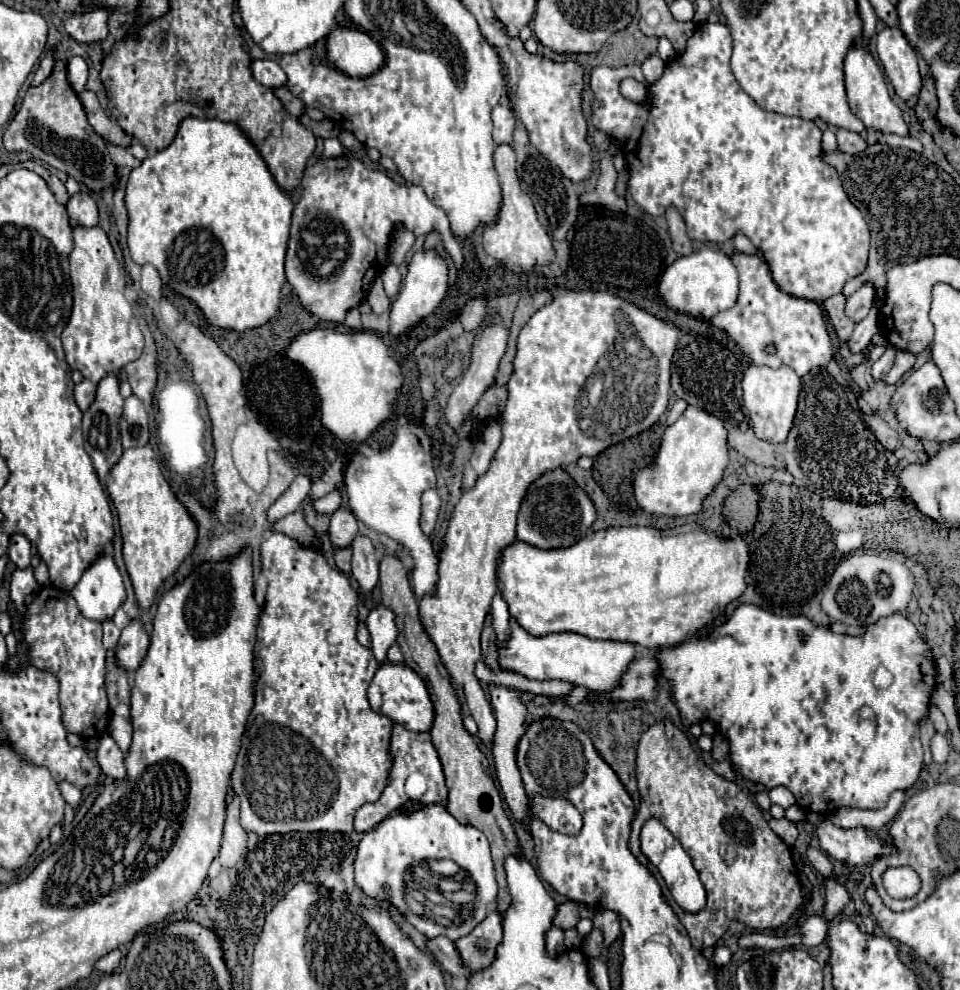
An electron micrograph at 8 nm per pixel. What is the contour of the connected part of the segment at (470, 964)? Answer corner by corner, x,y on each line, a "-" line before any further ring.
493,910
487,914
487,918
481,924
477,924
477,928
473,928
471,934
455,940
455,948
471,974
481,972
489,964
493,964
497,946
501,944
503,936
501,920
503,920
501,914

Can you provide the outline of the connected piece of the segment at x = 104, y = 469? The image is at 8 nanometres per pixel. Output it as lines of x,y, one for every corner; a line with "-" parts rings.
109,374
97,384
97,396
89,410
83,414
83,436
85,436
85,450
89,452
93,466
97,470
97,476
101,482
105,482
109,470
113,464
121,458
121,436
119,436
119,418
123,410
123,398
119,394
119,376

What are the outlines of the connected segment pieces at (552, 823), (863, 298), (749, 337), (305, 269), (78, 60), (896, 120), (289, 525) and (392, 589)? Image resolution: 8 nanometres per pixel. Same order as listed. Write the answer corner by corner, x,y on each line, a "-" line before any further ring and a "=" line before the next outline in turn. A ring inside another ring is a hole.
535,796
535,814
549,828
563,832
563,834
577,834
583,824
577,808
571,802
561,800
561,798
=
865,284
855,294
851,294
847,298
847,304
845,304
847,318
853,320
855,324
861,322
869,314
869,310
873,306
873,296
875,296
875,288
871,284
=
733,250
731,260
739,272
741,292
737,304
725,312
719,312
711,322
719,330
725,330
755,366
765,364
771,368
779,368
785,364
791,366
799,376
805,376
811,368
825,366
833,358
833,342
827,332
821,306
813,300
795,298
783,292
773,282
769,266
761,256
749,256
-
769,344
775,346
773,354
767,352
=
337,156
337,158
319,158
305,168
303,174
303,192
301,198
295,202
293,218
291,218
291,234
289,234
289,248
285,256
285,276
287,282
293,286
295,294
299,296
305,310
315,314
327,322
343,322
345,314
359,306
371,282
379,276
379,272
387,266
389,242
397,228
405,228
415,236
425,236
429,232
439,232
443,236
443,246
451,260
455,262
457,270
463,268
463,252
459,242
453,238
449,230
449,220
441,208
437,208
417,186
405,186
391,180
385,172
369,170
363,166
361,160
353,156
=
73,56
67,66
67,76
75,92
81,92
86,88
88,79
88,66
81,56
=
855,42
845,58
845,86
847,86
847,100
851,106
851,112
865,124
865,128
873,128
883,134
897,134
897,136
909,136
909,126
903,120
903,112
899,106
891,100
885,84
885,76
879,70
877,62
869,52
863,50
859,42
=
295,511
285,516
285,518
281,518
281,520
277,520
271,526
271,530
273,532
285,532
285,534
295,538
303,546
313,546
313,540
315,540
315,534
307,526
303,511
=
391,554
383,556
379,572
381,572
379,588
381,588
381,596
383,596
383,606
387,606
389,610
395,612
395,624
397,624
397,632
399,632
397,644
403,652
405,664
409,668
413,668
423,678
423,682
427,684
427,690
431,694
431,700
435,704
435,720
433,720
433,728
431,728
431,740
433,740
433,746
435,746
435,750
441,758
445,778
447,778
447,788
449,788
447,810
455,818
459,818
461,822
473,824
475,828
479,828
487,836
487,840
491,844
493,862
495,862
497,882
499,882
497,910
501,914
505,914
505,910
511,905
511,897
507,880
505,880
503,862
505,862
507,856
521,856
521,848
519,848
519,842
517,842
517,834
511,826
511,820
505,814
499,790
495,786
493,768
489,766
489,760
481,752
475,738
463,726
461,702
459,702
457,692
451,684
449,672
447,672
447,668
443,666
439,654
437,654
435,644
429,640
429,636
425,634
425,630
419,622
419,610
417,610
419,606
417,606
417,600
413,598
413,590
409,586
409,580
405,576
405,568
403,568
401,560
391,556

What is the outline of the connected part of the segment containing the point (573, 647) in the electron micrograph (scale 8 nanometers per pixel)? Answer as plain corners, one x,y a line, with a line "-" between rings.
511,616
509,620
509,638
505,642
495,640
499,652
499,666
507,672
523,674
531,680
565,680
571,684
587,686
595,692
607,692
619,684
621,674
627,670
627,664
635,658
633,644
613,642
613,640
593,640
575,632
557,632
545,636
533,636
519,626

